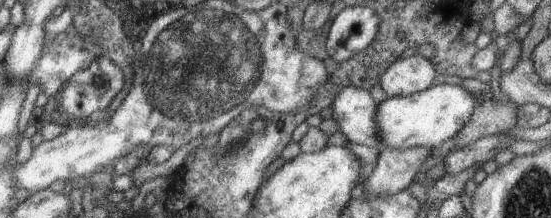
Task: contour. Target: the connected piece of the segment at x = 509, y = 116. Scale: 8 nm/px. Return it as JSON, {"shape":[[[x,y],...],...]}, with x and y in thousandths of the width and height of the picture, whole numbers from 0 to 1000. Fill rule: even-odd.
{"shape":[[[891,459],[864,477],[857,537],[824,628],[819,683],[835,683],[880,624],[924,601],[936,569],[936,486],[924,459],[897,472]]]}

